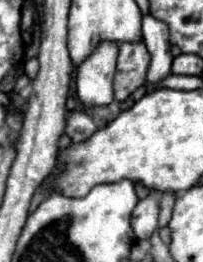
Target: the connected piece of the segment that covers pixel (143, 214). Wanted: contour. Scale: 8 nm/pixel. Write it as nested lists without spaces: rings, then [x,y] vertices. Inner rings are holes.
[[[147,196],[145,200],[137,202],[131,214],[131,228],[135,232],[135,238],[145,240],[153,234],[153,230],[157,228],[157,214],[159,214],[159,206],[155,204],[153,196]]]

